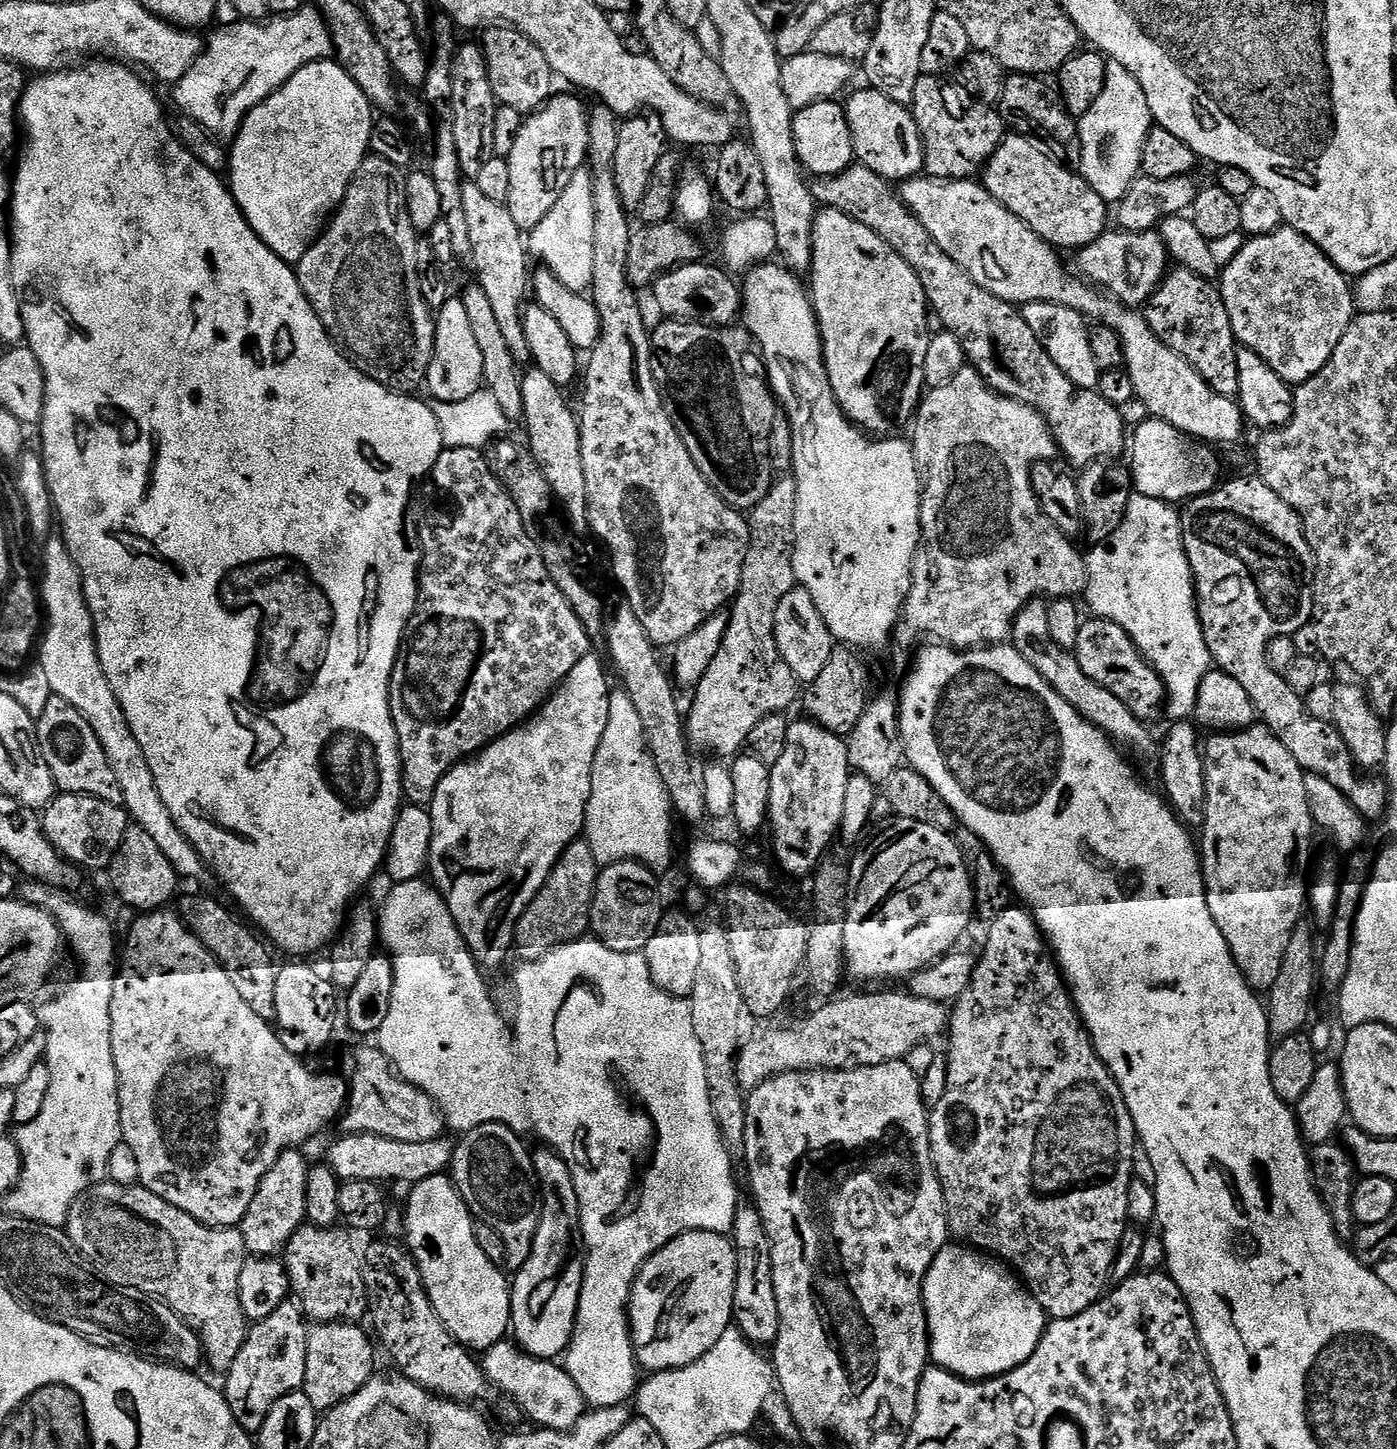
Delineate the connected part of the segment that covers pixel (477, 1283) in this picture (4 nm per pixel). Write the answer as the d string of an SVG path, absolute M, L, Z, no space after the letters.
M441 1174L419 1180L411 1185L408 1196L408 1209L402 1212L402 1228L408 1231L407 1251L412 1253L424 1289L428 1292L430 1302L438 1314L438 1318L450 1330L450 1334L458 1343L469 1350L487 1350L493 1348L500 1340L509 1335L512 1323L512 1290L509 1277L500 1273L501 1269L482 1250L476 1237L477 1225L474 1223L472 1211L460 1197L451 1175Z

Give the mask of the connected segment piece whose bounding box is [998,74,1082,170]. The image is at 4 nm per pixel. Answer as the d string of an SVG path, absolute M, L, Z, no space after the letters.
M1009 75L1005 79L1004 89L1000 95L998 111L1003 116L1005 125L1013 133L1032 137L1041 145L1047 146L1057 160L1076 170L1080 168L1082 158L1080 126L1077 117L1064 105L1059 87L1050 81L1051 79L1043 76Z

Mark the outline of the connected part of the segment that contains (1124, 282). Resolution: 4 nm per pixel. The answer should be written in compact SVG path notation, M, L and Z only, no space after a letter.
M1105 230L1094 242L1090 242L1085 248L1079 249L1080 256L1079 275L1083 279L1093 283L1097 288L1103 288L1110 296L1115 296L1123 304L1130 308L1139 309L1148 303L1148 299L1156 293L1165 276L1170 271L1170 255L1168 246L1160 236L1159 231L1150 232L1125 232L1123 230Z

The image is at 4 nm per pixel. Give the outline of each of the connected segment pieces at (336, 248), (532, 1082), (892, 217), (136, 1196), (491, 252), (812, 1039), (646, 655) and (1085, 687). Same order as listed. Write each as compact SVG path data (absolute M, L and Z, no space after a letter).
M369 155L368 159L362 162L358 174L354 174L354 178L346 190L346 198L340 203L339 208L336 209L331 219L327 221L324 231L312 243L310 250L306 250L306 254L301 258L299 264L295 265L294 271L302 290L306 294L306 298L310 302L310 306L318 314L322 326L329 336L340 345L341 349L347 353L352 363L374 382L381 384L383 388L388 388L392 392L412 394L417 391L415 388L419 384L421 387L428 378L428 367L432 361L432 350L429 345L433 343L436 334L436 321L433 309L428 307L426 298L422 298L422 286L418 278L418 258L416 257L418 233L414 226L411 225L410 215L407 213L405 177L405 173L398 166L394 166L377 156Z
M423 879L392 884L392 893L384 900L384 909L378 912L380 922L380 940L386 947L387 955L392 957L394 966L394 998L390 1002L390 1014L382 1022L378 1033L378 1047L385 1052L392 1067L404 1079L430 1094L440 1105L447 1127L457 1128L463 1134L483 1124L505 1124L518 1134L537 1132L543 1143L558 1153L568 1164L578 1194L580 1207L580 1233L584 1239L582 1245L584 1268L580 1281L580 1297L576 1307L576 1328L572 1332L572 1341L563 1357L563 1367L568 1369L570 1378L584 1394L585 1401L592 1408L609 1408L625 1404L630 1400L640 1375L636 1362L635 1349L632 1347L631 1328L628 1324L628 1300L632 1296L632 1283L636 1281L641 1266L646 1263L662 1246L669 1244L675 1236L683 1232L701 1230L728 1230L734 1222L738 1203L736 1180L732 1177L734 1161L728 1156L727 1146L720 1134L719 1122L716 1121L711 1108L711 1092L707 1088L706 1062L703 1061L702 1045L694 1032L694 1019L691 1018L691 1006L687 999L663 992L652 981L652 971L643 952L619 952L610 950L601 940L581 938L560 944L550 954L540 960L521 963L516 972L516 1033L508 1029L502 1013L492 1001L492 992L484 981L485 973L477 964L472 952L460 937L458 926L431 883Z
M856 162L837 176L815 177L811 181L810 187L817 205L833 208L862 222L862 226L870 226L870 230L874 230L874 234L878 234L884 239L911 266L914 274L918 274L918 278L922 282L929 309L936 312L938 318L942 318L943 331L954 334L958 338L958 342L962 342L962 350L967 363L980 371L982 378L994 391L1040 412L1044 421L1047 422L1052 436L1056 439L1059 455L1065 456L1073 464L1073 469L1082 469L1096 460L1119 457L1119 452L1125 451L1125 413L1110 402L1106 402L1106 398L1102 398L1099 391L1074 386L1074 382L1070 382L1070 378L1066 378L1066 374L1062 374L1062 370L1058 370L1058 366L1054 366L1054 362L1050 358L1050 354L1046 354L1042 342L1038 342L1038 338L1034 338L1034 330L1030 330L1030 326L1026 326L1023 311L1017 305L1007 304L1002 298L998 298L987 292L982 286L978 286L978 282L974 282L974 278L970 278L970 274L966 274L966 270L962 270L962 266L958 266L958 262L954 262L954 258L950 258L950 254L946 254L946 250L942 250L942 246L938 246L938 242L934 242L934 238L930 238L926 226L922 226L922 222L918 222L915 214L900 199L899 191L889 181L883 180L881 176L874 174L874 170L865 168L863 164Z
M101 1182L82 1193L74 1202L68 1215L66 1240L81 1257L85 1256L83 1259L101 1280L120 1290L145 1292L140 1294L155 1298L161 1305L174 1310L200 1336L207 1363L212 1363L214 1371L227 1373L234 1358L238 1358L238 1350L242 1350L250 1327L238 1294L238 1278L242 1278L242 1266L246 1259L239 1227L211 1228L190 1218L190 1214L178 1210L178 1206L170 1206L170 1202L158 1198L158 1194L149 1188L127 1188L121 1184Z
M475 182L465 183L462 202L458 208L459 211L464 211L468 248L472 251L472 264L476 267L475 279L480 288L486 290L486 298L490 298L490 307L494 310L496 321L506 337L506 343L510 345L510 354L514 354L517 364L527 365L532 354L526 340L522 307L525 303L524 291L527 293L530 288L530 252L526 247L525 233L520 231L518 222L514 222L507 203L500 203L482 194Z
M860 992L857 996L844 996L821 1006L805 1020L780 1028L777 1032L754 1035L736 1055L736 1074L744 1094L762 1086L772 1076L783 1072L810 1072L814 1068L843 1070L845 1068L869 1068L878 1064L889 1064L892 1060L904 1060L915 1048L927 1045L935 1036L943 1037L950 1019L947 1003L926 1001L903 992Z
M622 606L616 615L607 621L604 630L604 642L608 644L610 656L624 682L627 699L635 710L637 719L644 728L644 737L648 743L649 757L653 767L658 770L664 788L668 792L669 803L675 813L688 822L696 824L707 817L703 785L692 766L692 755L687 742L686 726L682 712L678 710L678 702L672 690L673 681L662 668L656 654L655 645L642 628L637 615L631 608Z
M1043 599L1031 600L1016 616L1012 624L1011 643L1024 655L1026 662L1046 678L1046 682L1074 710L1078 710L1085 720L1090 721L1095 728L1101 728L1113 741L1124 744L1136 744L1140 752L1148 748L1148 732L1145 721L1140 720L1129 710L1119 698L1114 698L1110 690L1098 686L1094 678L1086 678L1082 674L1082 666L1078 666L1075 655L1069 649L1058 646L1054 638L1050 638L1050 614L1048 604Z

